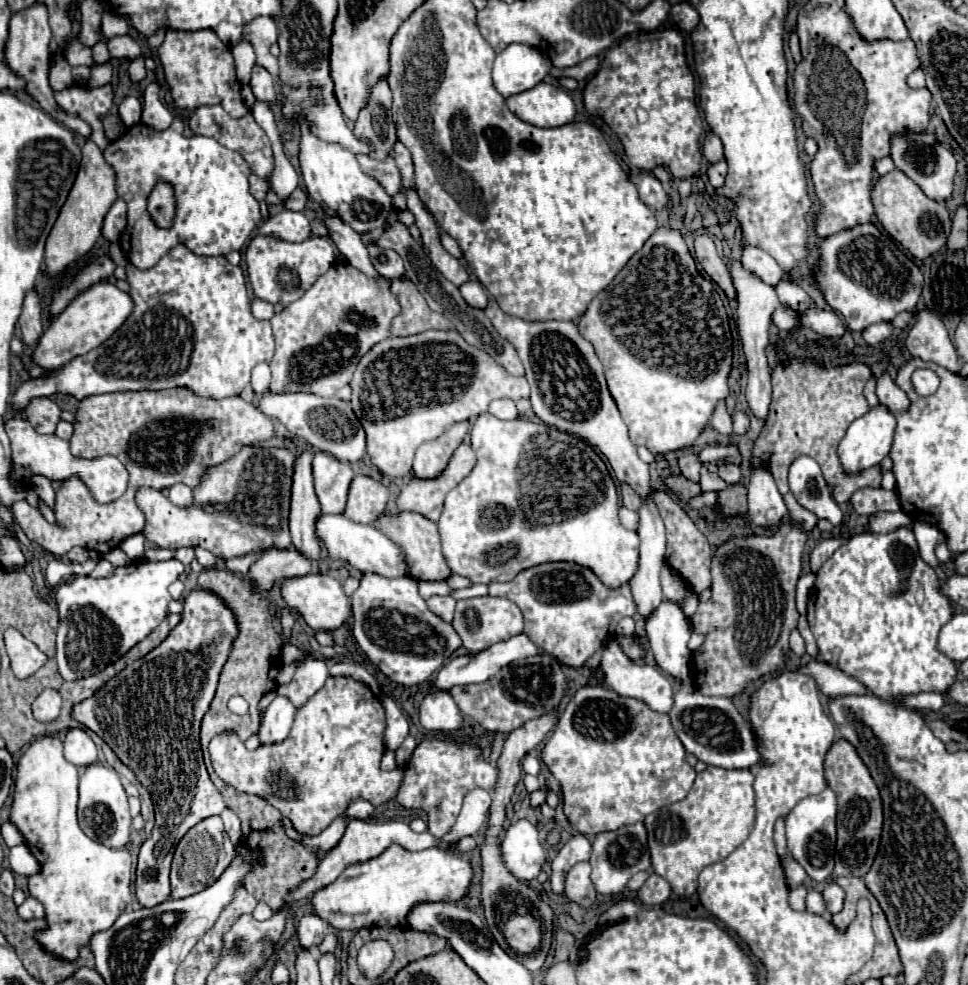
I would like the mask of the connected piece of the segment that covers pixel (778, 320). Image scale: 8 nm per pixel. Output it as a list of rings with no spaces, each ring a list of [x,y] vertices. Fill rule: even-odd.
[[[781,306],[781,308],[777,308],[775,314],[773,314],[773,322],[775,322],[775,326],[777,326],[779,330],[791,330],[791,328],[797,324],[797,316],[799,316],[799,314],[797,314],[793,308]]]

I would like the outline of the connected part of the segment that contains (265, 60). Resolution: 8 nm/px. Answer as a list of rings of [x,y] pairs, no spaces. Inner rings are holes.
[[[255,18],[247,28],[245,28],[245,38],[253,44],[255,54],[257,54],[257,62],[273,76],[279,76],[279,64],[277,58],[271,56],[269,46],[277,42],[277,24],[273,22],[273,18]]]

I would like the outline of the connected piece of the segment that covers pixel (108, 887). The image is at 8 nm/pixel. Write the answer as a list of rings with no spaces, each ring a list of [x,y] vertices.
[[[45,736],[35,740],[21,760],[17,762],[17,778],[15,778],[15,794],[11,806],[11,822],[23,834],[25,844],[31,848],[35,858],[41,864],[41,870],[29,878],[29,894],[37,898],[45,908],[47,930],[35,932],[35,940],[45,948],[45,952],[53,952],[53,956],[61,956],[63,960],[77,960],[79,950],[89,946],[89,940],[103,930],[109,930],[121,912],[127,912],[131,906],[131,854],[121,850],[111,850],[83,834],[77,822],[77,768],[63,758],[63,742],[57,736]]]

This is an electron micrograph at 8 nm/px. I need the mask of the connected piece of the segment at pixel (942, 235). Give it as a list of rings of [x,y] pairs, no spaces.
[[[895,168],[893,172],[885,176],[879,176],[871,192],[871,200],[873,200],[875,216],[879,224],[895,240],[899,240],[915,258],[927,258],[945,246],[949,226],[951,226],[951,218],[945,204],[939,204],[927,198],[923,190],[909,176],[905,176],[905,172],[901,172],[899,168]]]

